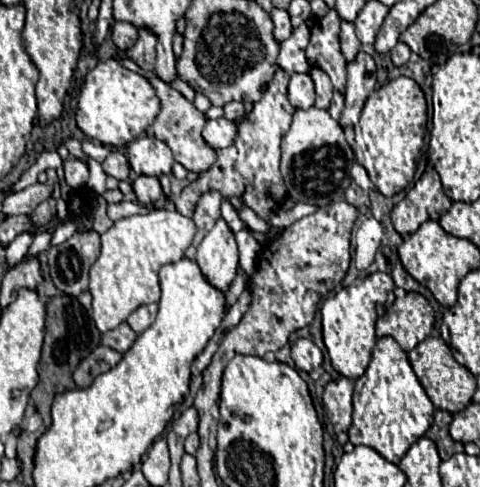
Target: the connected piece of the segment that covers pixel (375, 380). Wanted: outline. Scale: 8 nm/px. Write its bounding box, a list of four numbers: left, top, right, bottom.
[349,337,433,463]

